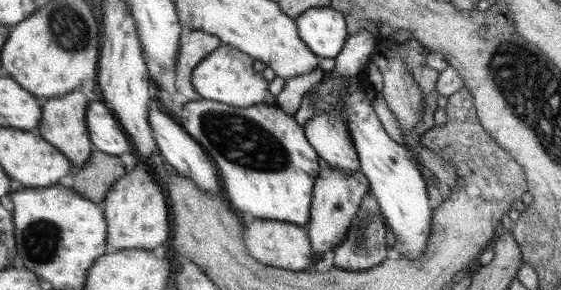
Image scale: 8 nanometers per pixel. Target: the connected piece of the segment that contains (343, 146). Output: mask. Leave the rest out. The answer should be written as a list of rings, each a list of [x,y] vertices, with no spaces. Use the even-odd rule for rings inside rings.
[[[336,105],[332,111],[313,116],[304,127],[308,142],[329,166],[341,169],[343,173],[360,169],[359,153],[342,119],[342,107]]]

